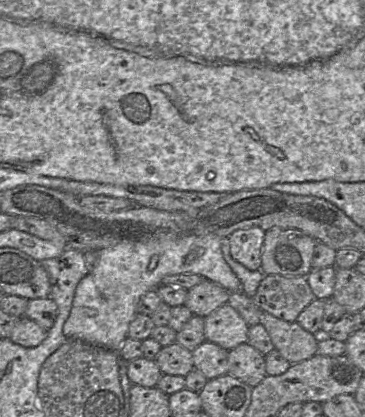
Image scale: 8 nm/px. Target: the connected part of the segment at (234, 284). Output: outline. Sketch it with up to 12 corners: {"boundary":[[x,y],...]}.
{"boundary":[[219,236],[121,242],[92,255],[67,340],[119,351],[165,276],[240,280]]}

